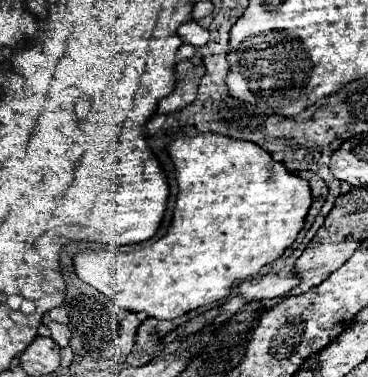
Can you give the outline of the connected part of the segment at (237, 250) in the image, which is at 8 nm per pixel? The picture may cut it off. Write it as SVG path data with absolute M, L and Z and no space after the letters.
M198 133L194 137L182 137L182 139L174 139L170 147L166 147L172 163L174 163L174 175L176 175L176 183L178 183L178 197L176 197L176 207L174 207L174 213L172 213L172 221L168 225L168 231L162 239L158 241L150 241L150 243L144 243L140 245L138 249L132 249L132 251L96 251L96 249L84 249L80 253L76 253L72 257L74 261L74 269L76 269L76 275L92 285L94 289L98 289L102 295L106 295L110 301L114 301L118 307L122 309L128 309L128 311L144 311L148 317L156 317L156 319L176 319L196 307L202 307L202 305L210 305L214 301L220 301L224 297L230 295L232 287L236 287L240 281L246 281L250 279L252 275L256 275L264 265L272 263L274 259L278 259L298 237L298 231L302 229L304 225L304 217L310 209L310 203L312 203L312 193L310 193L310 187L308 187L308 181L290 173L282 163L274 161L270 153L266 153L264 149L258 149L258 145L250 145L250 141L234 141L232 137L222 137L220 133Z

